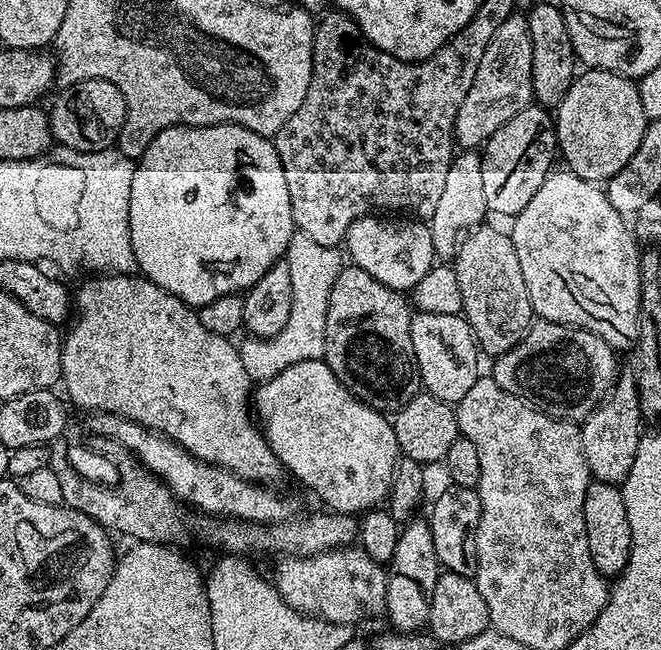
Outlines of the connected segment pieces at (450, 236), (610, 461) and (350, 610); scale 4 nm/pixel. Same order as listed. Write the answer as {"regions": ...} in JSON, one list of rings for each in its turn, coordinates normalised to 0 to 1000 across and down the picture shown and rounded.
{"regions":[[[[702,231],[685,238],[681,262],[675,262],[675,288],[669,292],[663,318],[651,340],[654,371],[661,395],[684,397],[696,382],[696,372],[714,355],[734,343],[732,332],[740,331],[729,282],[728,235],[720,231]]],[[[933,577],[924,603],[876,654],[877,678],[891,728],[918,745],[943,746],[944,737],[953,729],[953,717],[959,717],[959,698],[965,698],[971,669],[968,657],[976,657],[976,652],[965,625],[961,577]]],[[[543,840],[507,843],[474,855],[433,855],[416,865],[415,897],[421,914],[448,942],[528,963],[581,942],[587,894],[582,869],[561,862]]]]}

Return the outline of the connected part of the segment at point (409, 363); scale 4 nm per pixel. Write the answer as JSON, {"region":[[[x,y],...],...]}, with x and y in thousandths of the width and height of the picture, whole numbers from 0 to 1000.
{"region":[[[537,409],[516,411],[505,446],[499,446],[489,555],[499,563],[499,569],[505,569],[505,582],[511,582],[511,588],[517,588],[530,606],[536,606],[554,625],[582,637],[598,637],[638,602],[635,571],[626,551],[626,526],[620,520],[625,485],[619,463],[607,451]]]}

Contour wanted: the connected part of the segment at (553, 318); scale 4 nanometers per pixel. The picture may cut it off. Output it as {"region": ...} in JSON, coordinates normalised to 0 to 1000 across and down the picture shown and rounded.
{"region":[[[837,262],[814,286],[814,298],[796,311],[796,323],[785,326],[773,345],[778,391],[784,391],[790,409],[806,482],[818,492],[893,508],[929,538],[961,537],[968,494],[971,382],[947,334],[923,317],[918,294],[906,282],[874,274],[858,262]]]}

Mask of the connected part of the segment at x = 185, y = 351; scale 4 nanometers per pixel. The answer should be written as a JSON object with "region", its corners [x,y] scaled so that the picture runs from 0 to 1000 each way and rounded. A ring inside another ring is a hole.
{"region":[[[145,422],[129,431],[133,432],[121,445],[113,445],[112,449],[112,468],[118,475],[113,482],[113,486],[116,485],[115,494],[112,494],[112,486],[107,497],[101,500],[101,505],[104,503],[103,512],[100,509],[95,512],[91,531],[91,577],[94,597],[103,602],[104,611],[101,609],[101,614],[104,617],[109,614],[118,626],[129,628],[129,635],[133,637],[165,634],[174,640],[209,649],[216,658],[228,658],[230,663],[254,672],[265,683],[274,683],[293,705],[309,708],[313,714],[328,714],[331,720],[340,720],[360,729],[368,738],[380,738],[384,745],[401,748],[416,746],[416,738],[424,731],[431,731],[433,722],[415,698],[415,692],[408,692],[405,675],[401,674],[392,651],[384,645],[384,634],[378,626],[384,615],[384,586],[378,582],[378,575],[372,575],[372,563],[366,563],[362,534],[346,518],[331,517],[312,508],[312,502],[306,502],[303,482],[298,475],[275,465],[275,458],[263,458],[263,452],[245,446],[245,440],[227,434],[215,422],[198,425]]]}

